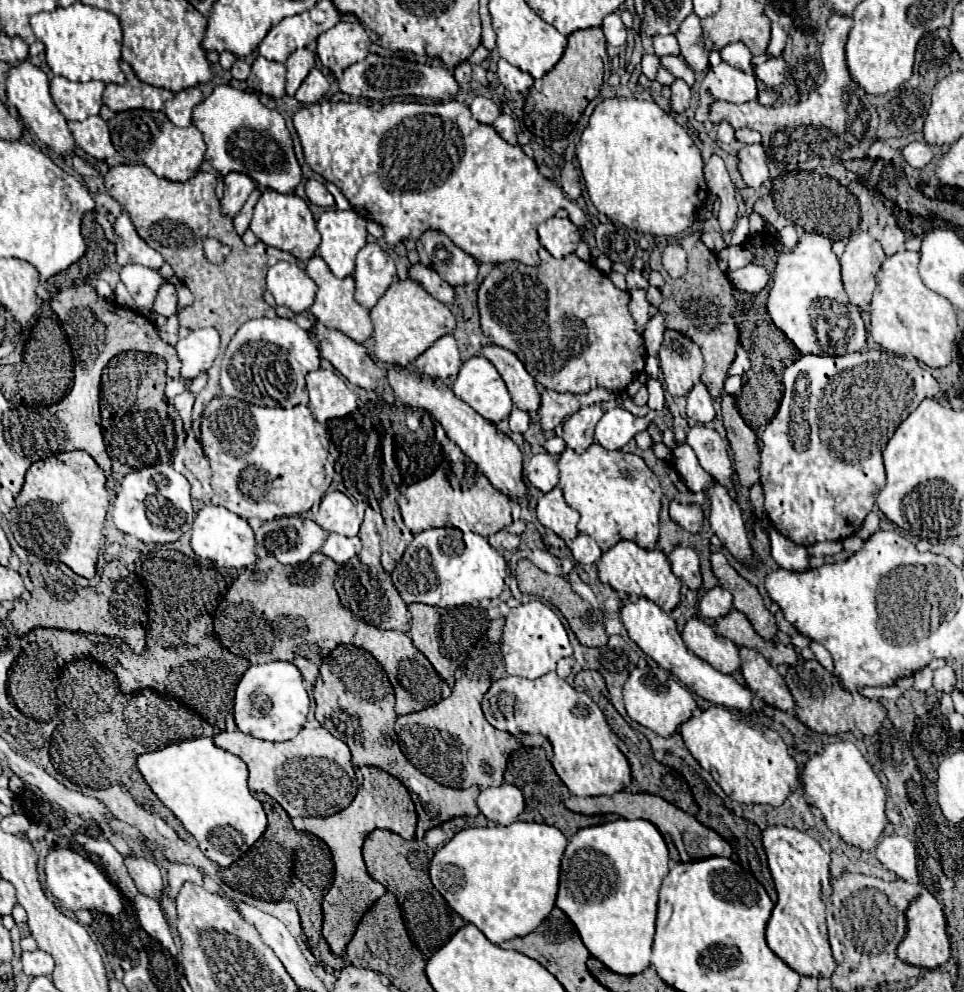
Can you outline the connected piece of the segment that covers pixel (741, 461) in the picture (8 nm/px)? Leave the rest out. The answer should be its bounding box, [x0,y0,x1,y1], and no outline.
[722,394,760,488]

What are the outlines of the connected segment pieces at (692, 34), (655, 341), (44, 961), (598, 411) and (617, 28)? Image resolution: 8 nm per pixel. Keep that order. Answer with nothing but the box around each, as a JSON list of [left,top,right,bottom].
[[676,12,710,72],[644,312,664,356],[22,950,54,976],[562,404,604,454],[602,12,626,46]]

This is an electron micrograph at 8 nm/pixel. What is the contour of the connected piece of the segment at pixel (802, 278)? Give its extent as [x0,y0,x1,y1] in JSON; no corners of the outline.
[766,234,866,356]

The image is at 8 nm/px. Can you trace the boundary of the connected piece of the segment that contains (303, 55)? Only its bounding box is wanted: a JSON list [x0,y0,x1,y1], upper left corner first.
[284,48,314,96]

